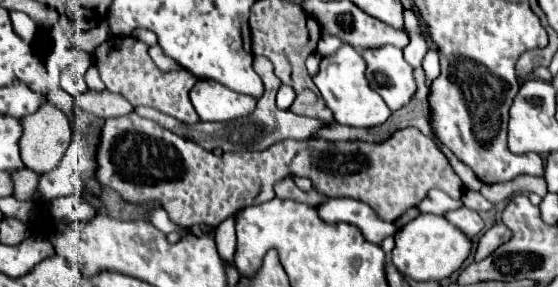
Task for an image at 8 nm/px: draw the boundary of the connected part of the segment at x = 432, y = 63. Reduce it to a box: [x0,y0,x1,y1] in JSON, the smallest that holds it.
[422,44,440,95]

